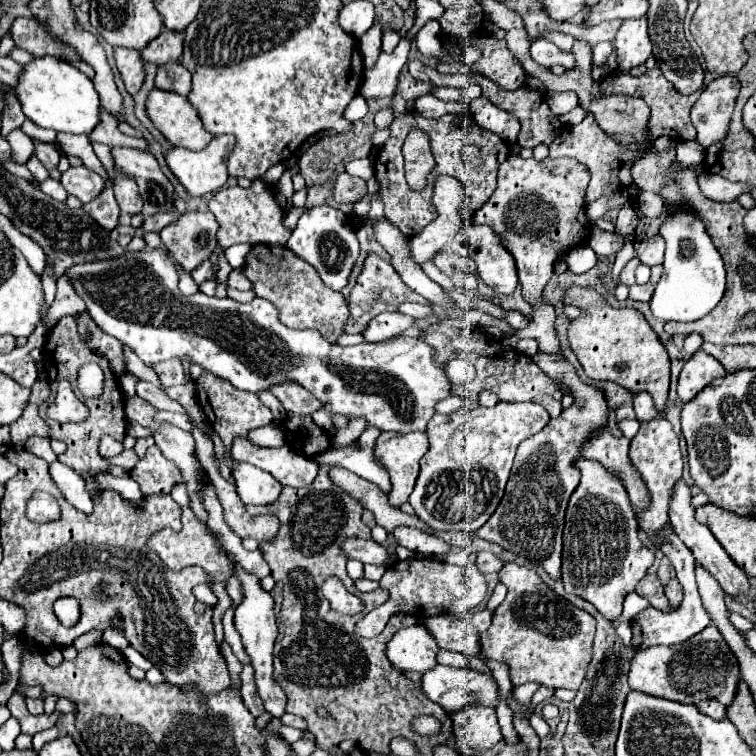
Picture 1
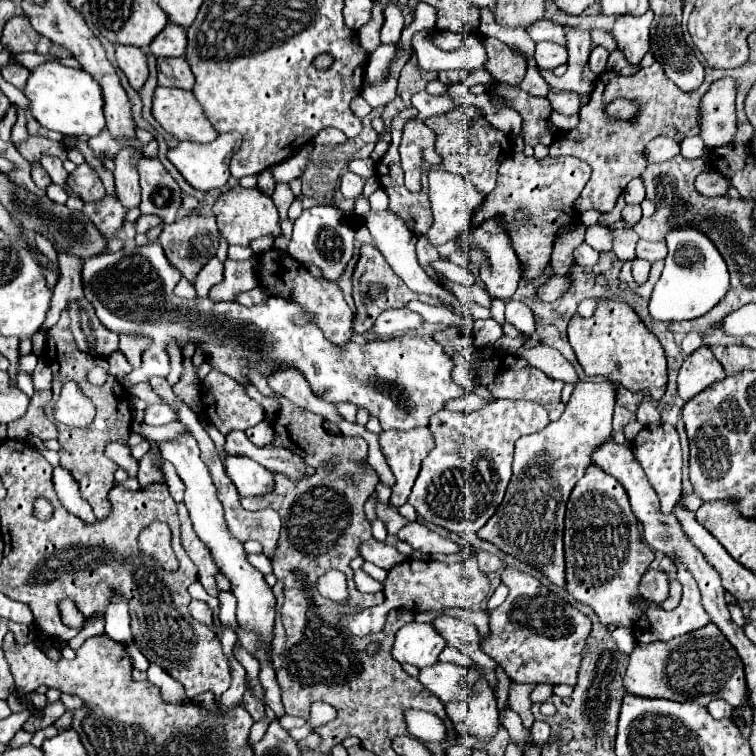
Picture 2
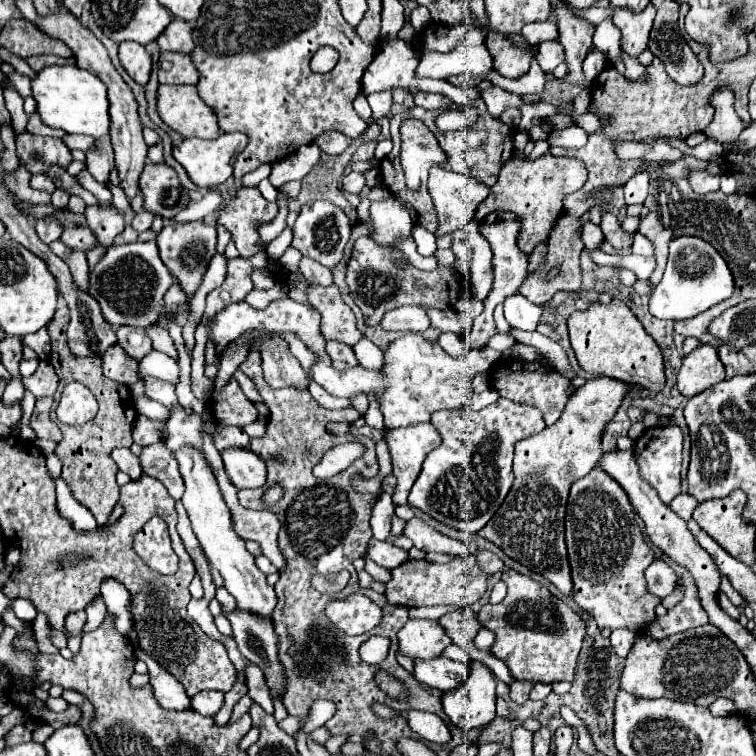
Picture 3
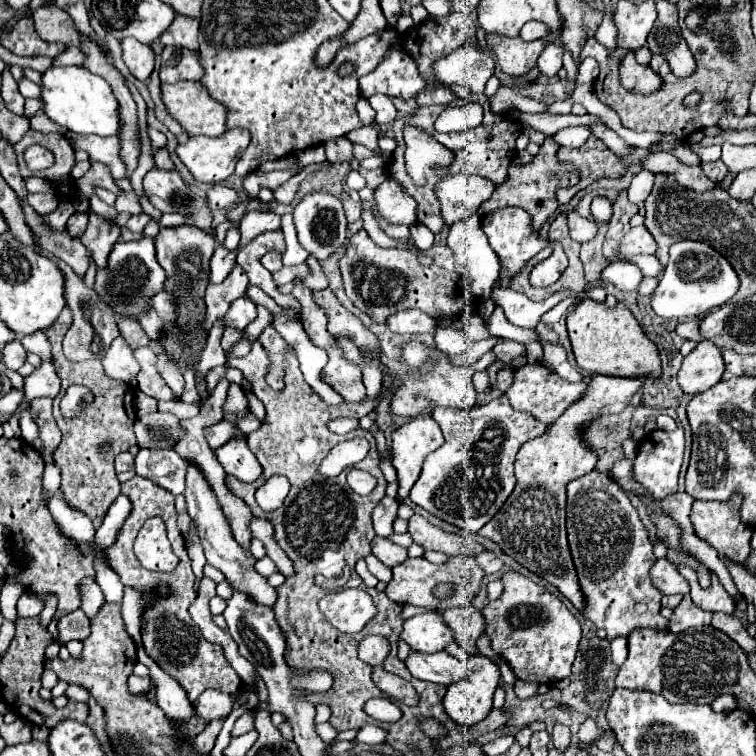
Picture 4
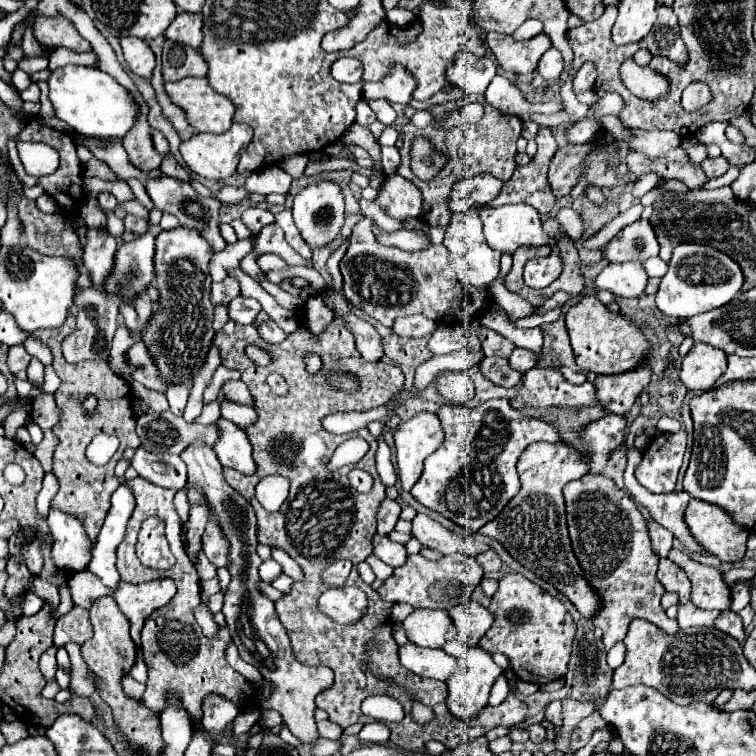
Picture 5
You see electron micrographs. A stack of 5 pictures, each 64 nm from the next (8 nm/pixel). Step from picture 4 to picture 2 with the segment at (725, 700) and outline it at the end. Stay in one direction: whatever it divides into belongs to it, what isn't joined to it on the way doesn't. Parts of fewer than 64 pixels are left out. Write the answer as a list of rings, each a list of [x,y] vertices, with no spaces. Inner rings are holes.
[[[712,700],[712,704],[708,704],[706,708],[714,718],[730,718],[734,712],[734,708],[730,704],[726,704],[724,700]]]

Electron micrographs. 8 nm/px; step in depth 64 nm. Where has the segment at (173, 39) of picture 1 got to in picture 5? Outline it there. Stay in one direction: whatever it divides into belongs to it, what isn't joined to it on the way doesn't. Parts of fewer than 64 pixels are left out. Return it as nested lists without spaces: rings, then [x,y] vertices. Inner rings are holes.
[[[180,12],[174,18],[174,22],[170,24],[170,28],[164,32],[164,38],[198,50],[200,42],[202,42],[202,16]]]

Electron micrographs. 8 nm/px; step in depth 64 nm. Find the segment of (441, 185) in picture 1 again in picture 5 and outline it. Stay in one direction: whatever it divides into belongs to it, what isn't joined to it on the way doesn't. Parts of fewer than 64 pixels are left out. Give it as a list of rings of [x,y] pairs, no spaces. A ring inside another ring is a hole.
[[[478,174],[452,184],[448,196],[448,210],[452,214],[466,212],[476,204],[488,204],[500,192],[502,182],[490,174]]]

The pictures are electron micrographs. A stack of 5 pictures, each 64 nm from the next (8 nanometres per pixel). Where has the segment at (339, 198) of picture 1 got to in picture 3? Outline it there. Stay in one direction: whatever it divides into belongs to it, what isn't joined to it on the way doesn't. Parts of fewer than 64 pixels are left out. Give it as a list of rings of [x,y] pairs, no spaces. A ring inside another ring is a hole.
[[[350,172],[348,176],[344,176],[344,182],[342,182],[342,190],[344,192],[350,192],[350,194],[360,194],[360,190],[364,188],[366,180],[362,174],[356,174],[356,172]]]

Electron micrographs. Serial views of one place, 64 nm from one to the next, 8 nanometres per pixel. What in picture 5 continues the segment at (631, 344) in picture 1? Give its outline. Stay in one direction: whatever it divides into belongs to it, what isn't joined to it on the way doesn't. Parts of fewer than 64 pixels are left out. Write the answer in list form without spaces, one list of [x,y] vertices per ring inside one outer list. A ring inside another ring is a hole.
[[[594,294],[584,296],[566,312],[566,328],[574,348],[576,364],[594,374],[624,374],[636,370],[650,356],[650,342],[644,338],[642,330],[632,324],[624,314],[610,312]]]

